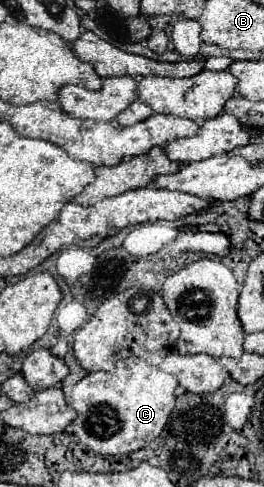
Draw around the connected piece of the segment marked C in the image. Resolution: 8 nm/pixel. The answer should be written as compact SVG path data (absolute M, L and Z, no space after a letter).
M127 357L115 363L115 371L87 373L71 393L69 407L77 411L77 423L73 419L71 431L77 439L103 455L123 455L145 447L155 441L167 425L169 415L175 409L175 389L179 381L141 357Z

